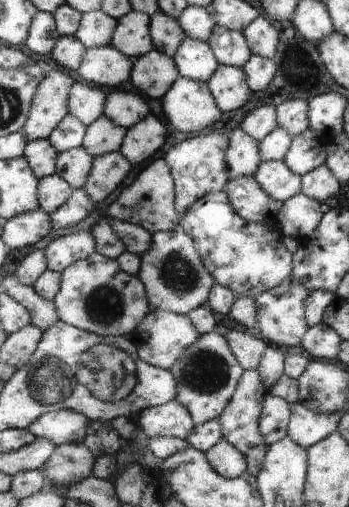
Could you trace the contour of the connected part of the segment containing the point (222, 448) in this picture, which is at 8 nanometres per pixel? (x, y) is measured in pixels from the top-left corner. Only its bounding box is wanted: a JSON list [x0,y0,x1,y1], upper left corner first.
[205,440,247,479]

